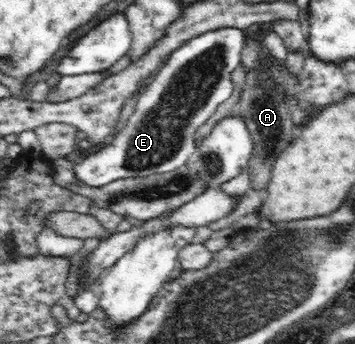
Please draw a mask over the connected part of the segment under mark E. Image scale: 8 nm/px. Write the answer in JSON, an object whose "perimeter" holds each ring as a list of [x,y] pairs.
{"perimeter":[[[219,28],[191,38],[168,56],[168,60],[148,80],[147,90],[139,97],[134,112],[125,126],[113,136],[113,141],[95,154],[73,165],[81,184],[99,188],[120,178],[137,178],[151,174],[165,174],[192,163],[198,154],[195,132],[213,116],[217,106],[225,102],[233,92],[231,72],[242,62],[243,44],[246,35],[243,29]]]}

